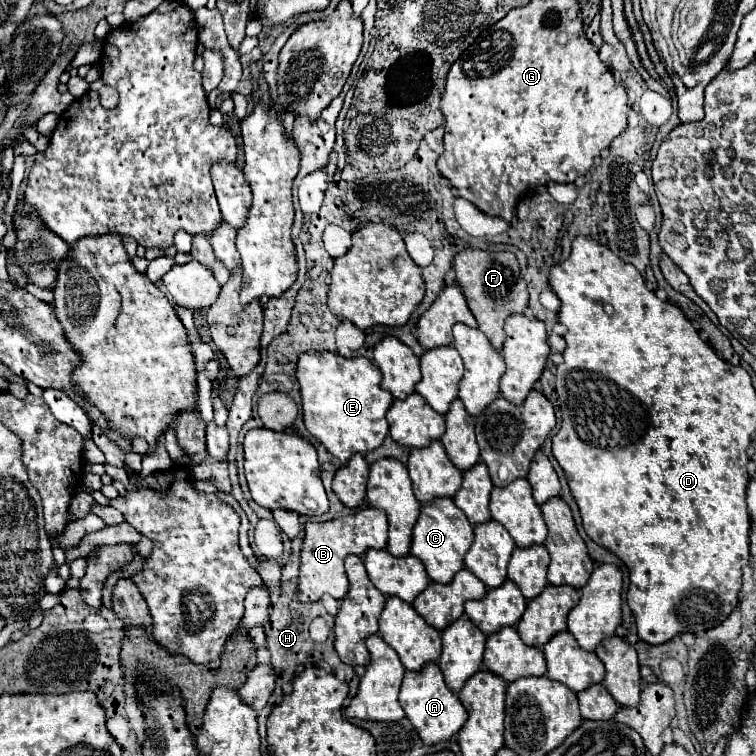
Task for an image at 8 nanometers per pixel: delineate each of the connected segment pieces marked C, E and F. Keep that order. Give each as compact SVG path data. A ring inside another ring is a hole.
M436 499L432 505L422 505L420 517L414 525L410 555L420 559L434 583L450 583L454 575L464 567L464 555L474 541L474 529L464 519L464 513L454 505L452 499Z
M328 351L304 353L298 359L296 377L300 383L306 429L326 445L342 465L346 465L354 453L368 453L382 445L388 435L386 411L394 399L380 387L380 371L372 361L366 357L344 359Z
M462 249L452 261L452 269L456 271L456 283L462 289L466 303L478 321L478 329L488 337L490 345L500 351L504 343L504 321L528 307L526 281L520 275L516 255L510 251L490 253L482 249Z

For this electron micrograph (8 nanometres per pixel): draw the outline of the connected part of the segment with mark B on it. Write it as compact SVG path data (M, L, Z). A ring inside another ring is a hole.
M366 507L354 515L332 519L326 523L304 523L304 543L300 551L300 575L296 595L302 603L314 603L322 595L332 595L334 599L344 599L348 593L348 577L344 573L344 559L348 555L362 557L368 549L386 549L388 541L388 521L384 511Z

